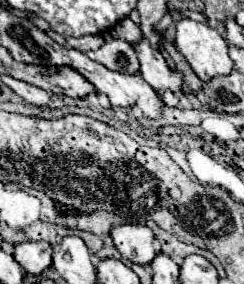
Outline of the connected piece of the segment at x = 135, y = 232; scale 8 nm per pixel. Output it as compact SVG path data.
M123 224L111 230L111 238L121 256L133 264L151 264L157 256L155 234L147 226L139 224Z

